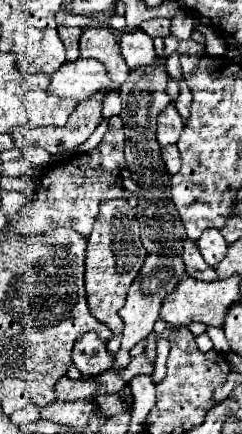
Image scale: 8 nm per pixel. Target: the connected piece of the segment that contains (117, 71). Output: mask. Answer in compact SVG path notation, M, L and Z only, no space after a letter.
M88 27L80 37L80 57L90 57L106 67L110 79L122 85L128 79L130 67L120 55L120 45L108 27Z

